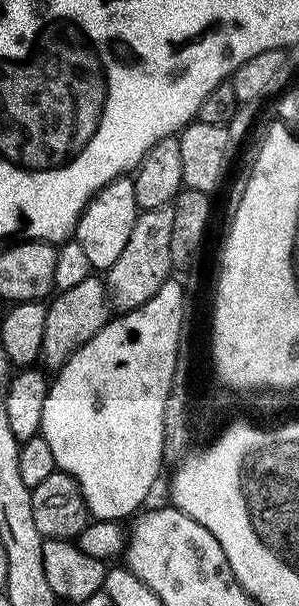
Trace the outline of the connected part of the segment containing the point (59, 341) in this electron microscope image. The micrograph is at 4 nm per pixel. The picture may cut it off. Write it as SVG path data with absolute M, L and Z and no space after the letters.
M92 273L85 281L73 285L73 289L58 292L47 303L45 337L41 356L42 366L51 373L58 372L60 367L64 367L71 354L77 349L81 349L81 345L89 342L108 323L107 311L109 312L107 289L104 280L98 274Z

